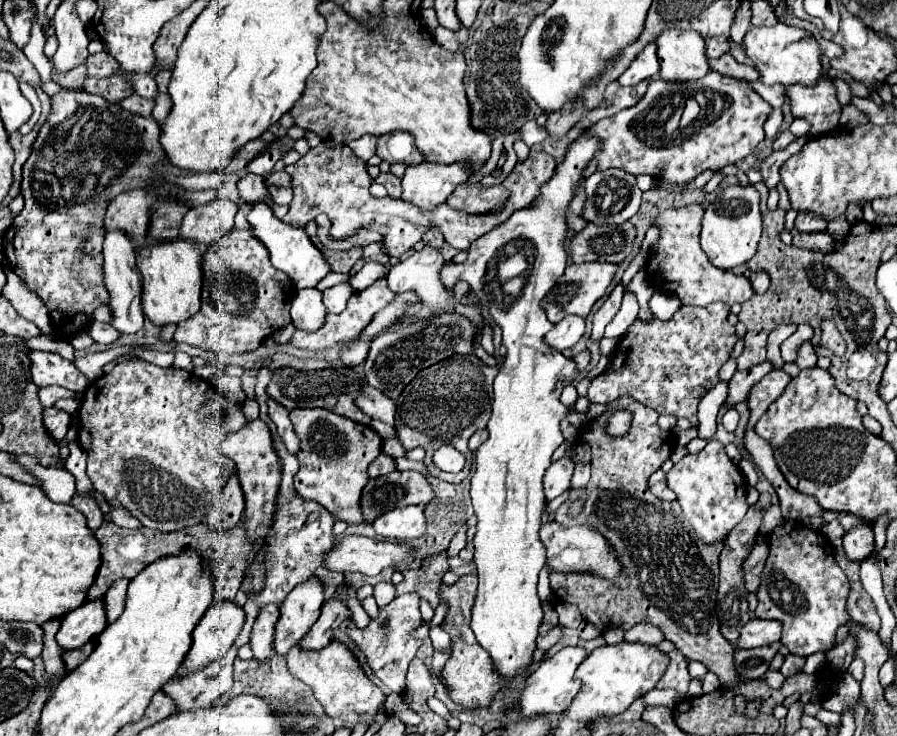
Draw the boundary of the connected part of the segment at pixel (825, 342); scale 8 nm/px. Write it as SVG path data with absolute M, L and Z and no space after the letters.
M829 320L821 322L821 340L819 340L819 344L823 348L829 348L831 352L835 352L837 356L845 354L845 340L841 338L839 330L835 328L835 324L829 322Z

